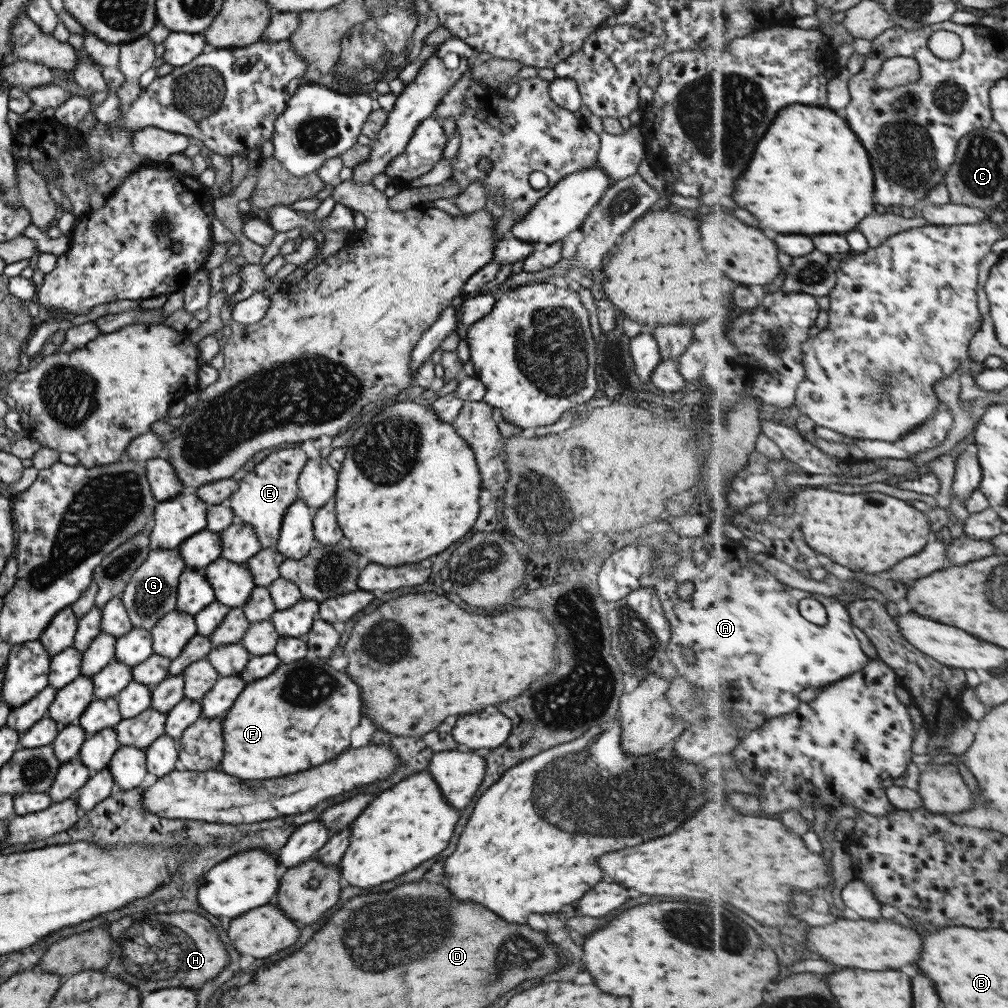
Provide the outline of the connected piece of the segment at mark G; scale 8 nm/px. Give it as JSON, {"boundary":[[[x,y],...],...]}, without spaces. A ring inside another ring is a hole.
{"boundary":[[[178,548],[150,550],[147,553],[145,560],[135,569],[119,596],[134,628],[143,628],[150,632],[163,614],[175,609],[176,586],[183,570],[185,566]]]}

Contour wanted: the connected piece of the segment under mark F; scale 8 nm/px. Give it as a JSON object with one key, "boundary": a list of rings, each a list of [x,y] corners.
{"boundary":[[[308,655],[289,664],[280,663],[269,676],[247,683],[233,701],[225,716],[223,726],[223,753],[219,759],[221,772],[241,780],[265,780],[295,774],[311,766],[319,766],[349,746],[349,732],[361,718],[361,702],[357,686],[341,672],[326,663],[327,658]]]}

